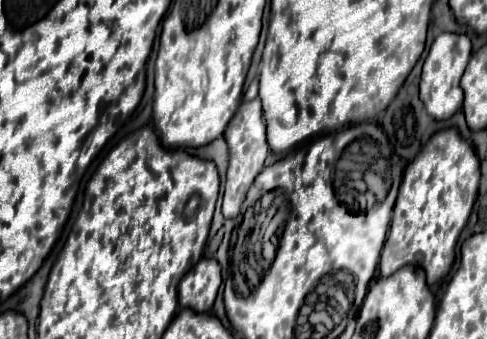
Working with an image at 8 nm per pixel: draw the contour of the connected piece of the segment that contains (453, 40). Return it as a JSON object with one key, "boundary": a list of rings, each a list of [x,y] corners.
{"boundary":[[[445,32],[439,34],[431,44],[431,50],[425,58],[421,72],[421,100],[435,120],[447,120],[461,108],[463,90],[459,86],[459,80],[467,68],[469,56],[471,56],[471,40],[465,34]]]}

